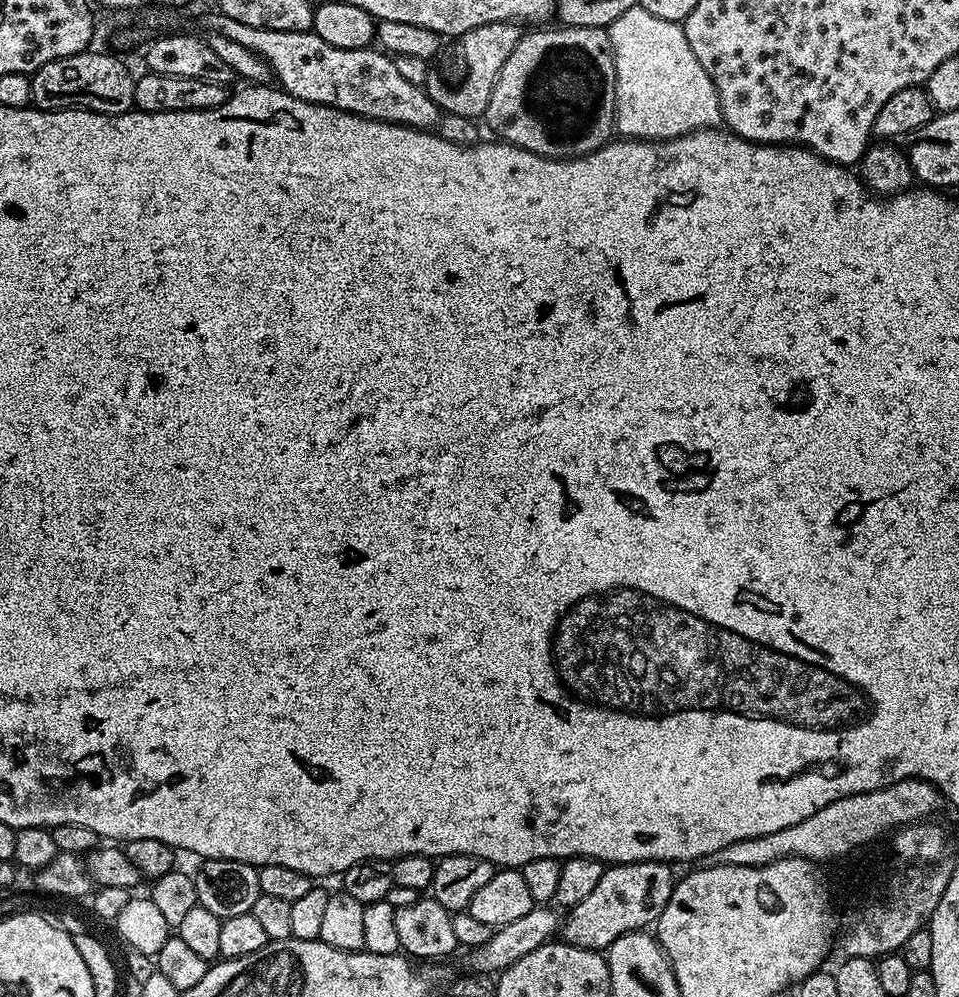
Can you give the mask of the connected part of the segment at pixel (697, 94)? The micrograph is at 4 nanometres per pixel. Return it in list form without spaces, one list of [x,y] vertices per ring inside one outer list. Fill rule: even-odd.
[[[639,6],[626,10],[622,18],[607,29],[612,40],[612,56],[616,60],[616,127],[621,137],[629,140],[673,140],[700,128],[715,128],[721,123],[720,103],[710,82],[710,74],[702,70],[702,62],[694,58],[690,42],[677,21],[654,18]]]

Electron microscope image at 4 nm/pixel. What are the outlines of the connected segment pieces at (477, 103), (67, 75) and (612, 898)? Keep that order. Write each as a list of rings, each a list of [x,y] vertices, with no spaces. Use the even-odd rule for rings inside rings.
[[[507,20],[490,22],[486,26],[478,26],[459,36],[460,52],[454,53],[448,60],[448,76],[452,80],[432,78],[426,85],[428,95],[440,108],[441,113],[473,118],[483,117],[490,102],[490,94],[498,82],[500,65],[506,58],[510,58],[514,46],[518,46],[521,35],[521,25]]]
[[[89,50],[58,58],[54,62],[46,62],[46,66],[31,73],[31,77],[31,107],[39,108],[42,112],[82,110],[103,116],[120,116],[134,108],[134,72],[108,52]]]
[[[643,860],[637,864],[605,867],[598,887],[583,902],[567,909],[558,929],[563,943],[579,948],[607,950],[614,941],[622,938],[622,934],[638,932],[655,925],[662,910],[666,910],[666,902],[670,902],[674,883],[672,868],[671,863],[663,860]]]

